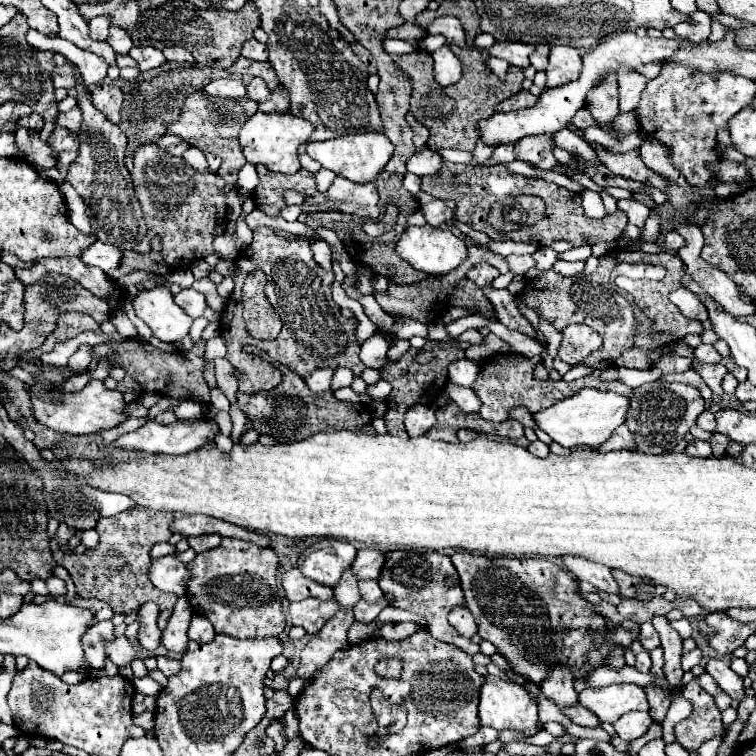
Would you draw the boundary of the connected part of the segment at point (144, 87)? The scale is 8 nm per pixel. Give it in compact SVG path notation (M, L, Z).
M191 67L191 69L179 69L179 71L161 71L157 75L153 75L151 79L143 79L137 77L133 81L123 81L123 113L121 113L121 121L119 127L123 129L123 133L129 137L129 145L125 151L125 167L133 169L133 151L137 145L143 143L155 143L161 135L167 133L167 125L171 125L171 121L177 121L177 117L181 115L181 107L183 101L195 93L201 91L207 81L211 81L211 75L207 71L203 71L201 67Z

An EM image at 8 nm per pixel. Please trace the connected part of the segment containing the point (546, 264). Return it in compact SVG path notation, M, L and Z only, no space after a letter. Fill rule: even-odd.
M543 247L543 249L539 249L537 253L533 253L533 257L535 257L535 267L529 269L529 271L523 275L525 281L531 281L531 279L543 275L545 271L549 271L549 269L553 267L553 263L557 261L557 251Z

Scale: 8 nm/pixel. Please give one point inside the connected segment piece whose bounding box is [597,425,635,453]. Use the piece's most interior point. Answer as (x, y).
(621, 439)

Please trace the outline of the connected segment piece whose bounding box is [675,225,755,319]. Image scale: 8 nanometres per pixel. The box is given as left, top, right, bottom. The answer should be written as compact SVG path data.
M677 225L677 233L681 233L687 241L687 245L677 253L683 261L685 273L697 281L705 293L709 293L717 303L721 303L735 319L749 317L755 313L755 305L749 305L737 297L735 283L719 269L715 269L711 263L701 259L701 247L703 247L703 233L695 225Z

